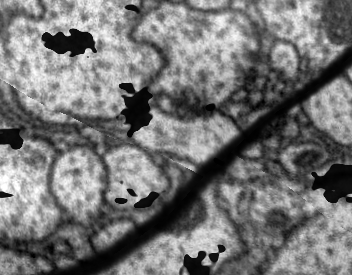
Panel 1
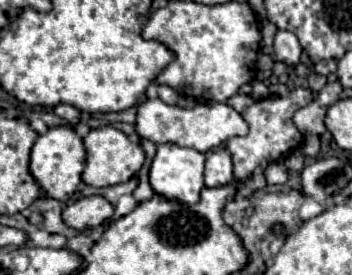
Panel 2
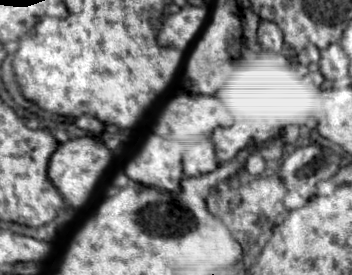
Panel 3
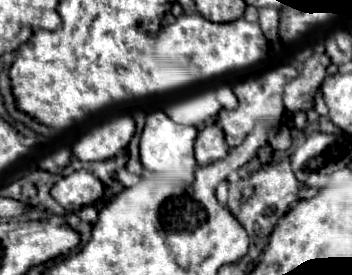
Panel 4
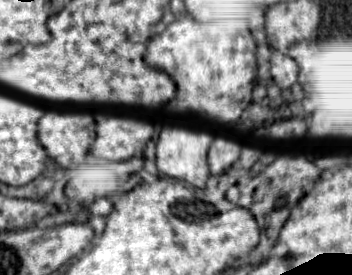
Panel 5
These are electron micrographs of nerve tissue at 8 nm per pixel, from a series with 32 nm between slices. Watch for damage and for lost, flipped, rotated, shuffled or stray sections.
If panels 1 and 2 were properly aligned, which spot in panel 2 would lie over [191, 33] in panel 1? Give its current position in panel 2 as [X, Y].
[197, 29]

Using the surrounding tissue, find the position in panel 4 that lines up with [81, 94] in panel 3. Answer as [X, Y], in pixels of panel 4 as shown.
[70, 110]

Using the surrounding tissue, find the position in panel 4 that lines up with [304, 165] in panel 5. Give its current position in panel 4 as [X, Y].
[292, 181]

